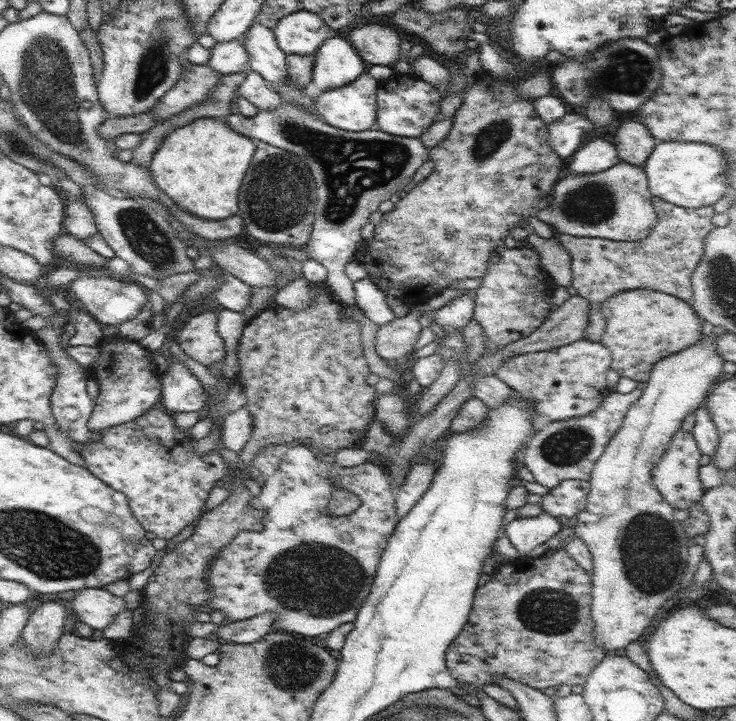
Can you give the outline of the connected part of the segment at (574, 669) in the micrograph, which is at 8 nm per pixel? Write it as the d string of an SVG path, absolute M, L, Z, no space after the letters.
M565 547L560 548L560 550L554 552L554 554L548 554L542 557L526 556L523 559L513 562L500 563L495 574L491 575L490 580L476 589L474 604L468 615L468 622L464 625L464 628L462 628L462 632L452 640L450 646L448 646L448 650L446 650L445 661L450 674L452 674L453 678L458 683L464 683L476 688L484 688L488 683L497 683L496 678L512 678L511 680L522 682L542 692L552 692L563 685L570 687L584 685L592 669L598 666L598 663L608 654L608 652L604 651L604 649L596 643L594 628L596 623L594 623L594 619L591 615L591 588L591 575L570 556L565 550Z

